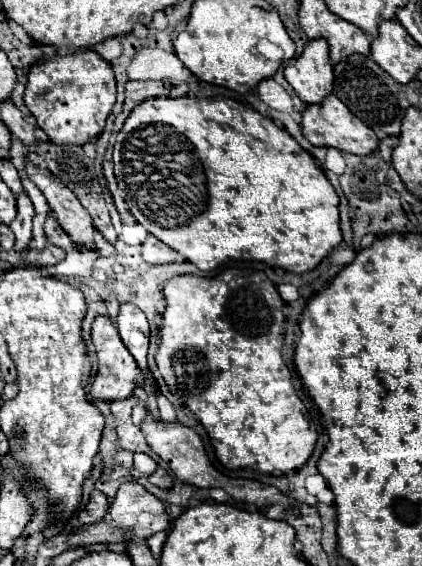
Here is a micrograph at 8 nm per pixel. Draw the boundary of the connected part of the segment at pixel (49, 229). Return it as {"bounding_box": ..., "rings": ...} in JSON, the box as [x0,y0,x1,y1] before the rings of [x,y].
{"bounding_box":[44,213,80,251],"rings":[[[50,213],[48,217],[46,217],[46,223],[44,223],[44,233],[46,233],[46,237],[48,237],[48,241],[52,243],[52,245],[56,245],[56,247],[62,247],[62,249],[66,249],[66,251],[70,251],[70,249],[80,249],[78,245],[74,245],[72,243],[72,239],[58,227],[58,221],[54,219],[54,215]]]}

